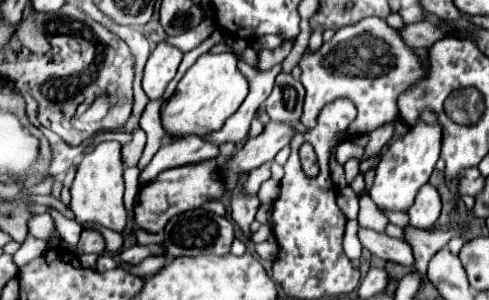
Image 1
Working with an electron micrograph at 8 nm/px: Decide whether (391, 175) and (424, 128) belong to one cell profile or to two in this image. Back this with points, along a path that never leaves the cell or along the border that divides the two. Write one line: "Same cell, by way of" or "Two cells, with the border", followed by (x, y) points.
Same cell, by way of (408, 168)

